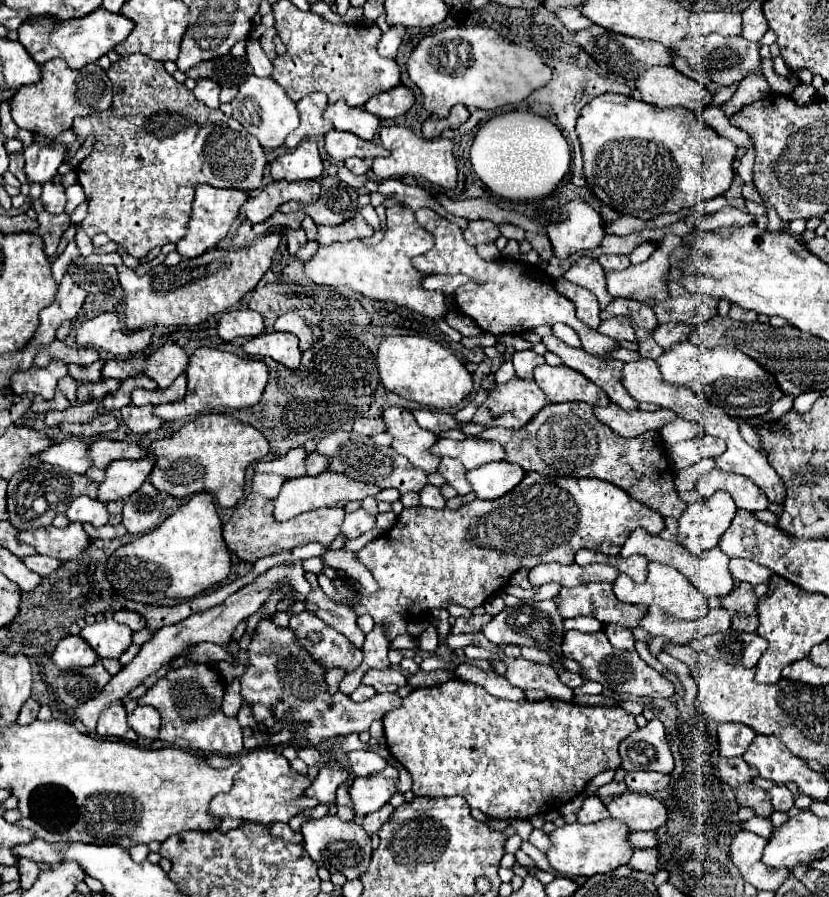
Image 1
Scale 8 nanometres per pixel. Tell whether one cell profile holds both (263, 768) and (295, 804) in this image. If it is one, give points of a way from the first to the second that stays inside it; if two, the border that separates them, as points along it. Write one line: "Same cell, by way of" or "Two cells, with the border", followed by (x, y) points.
Same cell, by way of (273, 788)

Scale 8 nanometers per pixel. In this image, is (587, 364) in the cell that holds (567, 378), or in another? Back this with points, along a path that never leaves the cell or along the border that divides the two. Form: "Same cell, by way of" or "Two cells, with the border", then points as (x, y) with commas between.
Two cells, with the border (562, 364), (582, 373), (587, 379), (590, 379), (597, 387), (600, 387), (607, 393), (612, 402)

